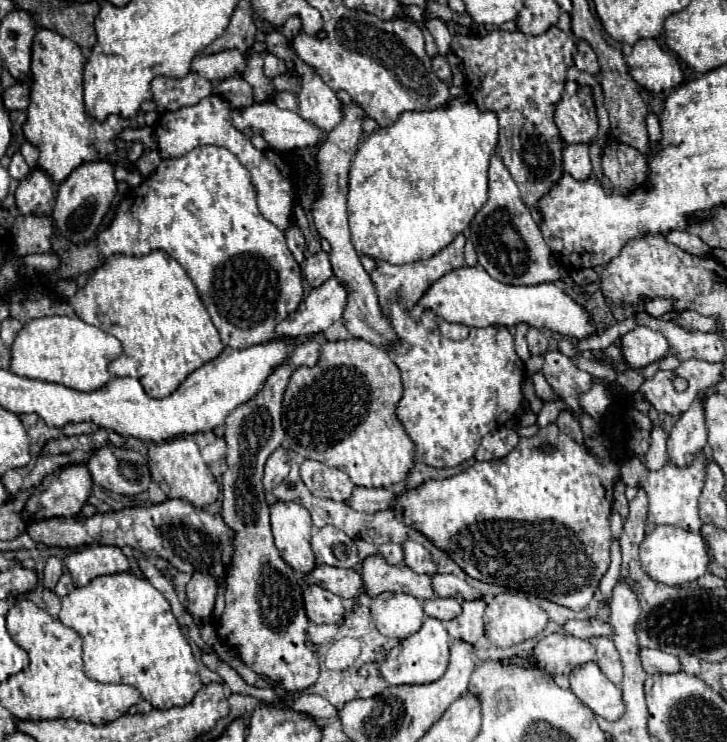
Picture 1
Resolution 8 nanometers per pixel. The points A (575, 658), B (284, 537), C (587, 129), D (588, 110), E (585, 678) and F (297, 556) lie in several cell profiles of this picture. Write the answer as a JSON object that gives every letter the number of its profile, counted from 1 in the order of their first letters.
{"A":1,"B":2,"C":3,"D":3,"E":4,"F":2}

